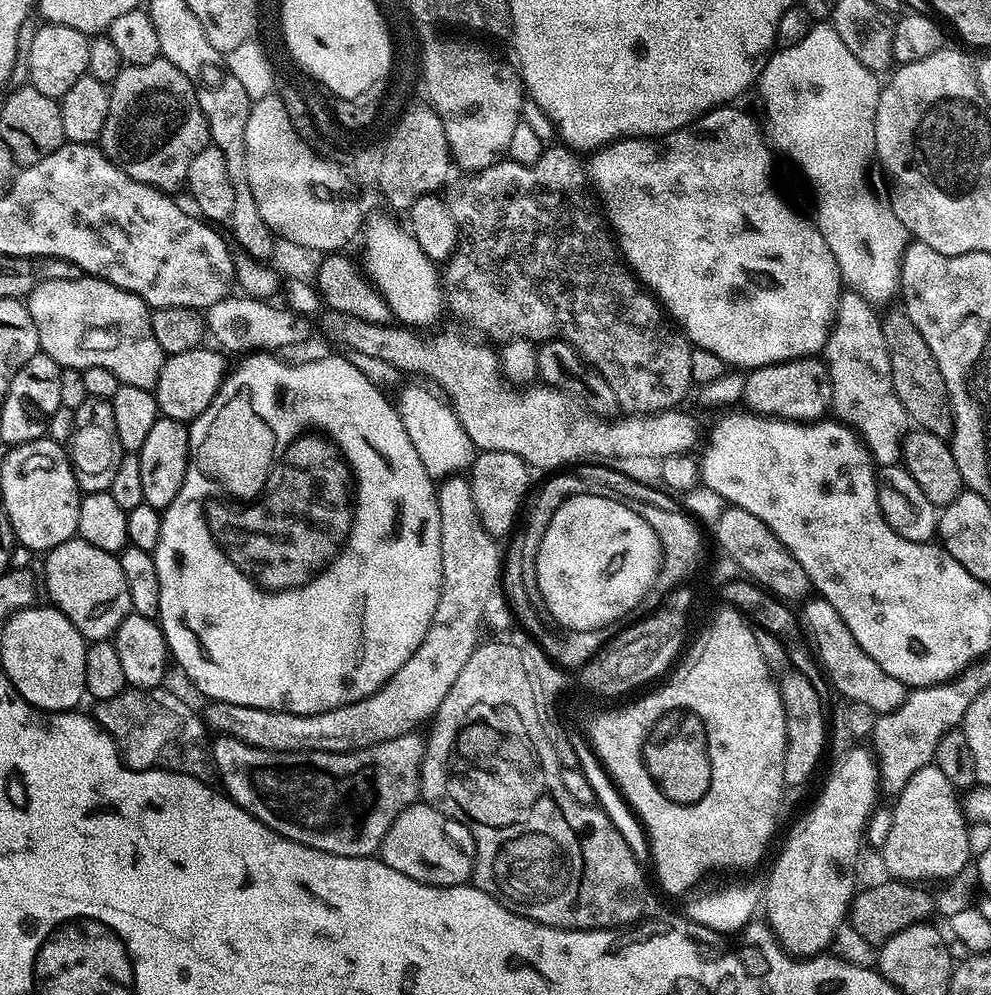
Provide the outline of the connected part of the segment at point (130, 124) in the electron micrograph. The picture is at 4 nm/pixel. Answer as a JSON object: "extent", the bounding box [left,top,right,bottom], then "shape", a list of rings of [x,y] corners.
{"extent":[98,58,210,193],"shape":[[[163,58],[145,64],[129,64],[110,85],[108,97],[110,110],[106,114],[106,126],[102,128],[98,141],[105,156],[109,160],[115,160],[121,170],[130,174],[130,178],[158,188],[161,192],[175,193],[187,181],[194,154],[198,154],[198,150],[202,150],[210,142],[208,123],[202,114],[202,106],[198,106],[190,78],[186,78],[186,74],[178,70],[178,66]]]}

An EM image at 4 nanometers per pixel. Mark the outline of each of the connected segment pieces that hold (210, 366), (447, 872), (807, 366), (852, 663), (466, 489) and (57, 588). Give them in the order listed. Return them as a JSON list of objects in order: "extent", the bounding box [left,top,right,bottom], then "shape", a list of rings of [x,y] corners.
[{"extent":[154,346,229,422],"shape":[[[201,346],[192,350],[169,355],[158,374],[158,382],[154,389],[161,416],[169,416],[175,420],[191,422],[199,418],[210,406],[210,402],[223,386],[226,373],[229,371],[225,353],[215,347]]]},{"extent":[378,802,473,888],"shape":[[[423,802],[409,803],[401,810],[398,818],[384,835],[378,853],[386,866],[406,874],[423,884],[433,884],[439,888],[453,888],[468,884],[472,880],[473,857],[448,833],[449,821],[439,812]]]},{"extent":[742,358,832,422],"shape":[[[805,358],[753,368],[744,376],[742,404],[749,413],[765,418],[819,422],[829,415],[832,406],[828,366],[823,359]]]},{"extent":[802,598,909,714],"shape":[[[823,598],[815,599],[807,601],[809,604],[805,606],[804,612],[802,611],[802,624],[818,657],[819,667],[820,664],[824,667],[829,682],[844,695],[845,701],[863,702],[878,714],[892,712],[902,706],[909,693],[906,685],[898,682],[894,674],[886,674],[886,670],[882,670],[882,666],[878,666],[878,662],[874,662],[874,658],[870,658],[870,654],[866,654],[862,646],[858,646],[854,634],[850,634],[846,622],[842,622],[838,610],[834,610],[830,602]]]},{"extent":[202,474,502,752],"shape":[[[460,474],[445,479],[439,485],[436,501],[442,530],[442,586],[430,630],[426,630],[422,646],[418,646],[418,650],[410,654],[406,666],[402,666],[402,670],[398,670],[398,674],[391,676],[374,694],[353,704],[309,716],[213,700],[205,703],[204,712],[202,708],[202,719],[211,731],[213,728],[213,733],[229,736],[243,744],[271,752],[357,752],[363,748],[378,746],[382,742],[390,742],[399,736],[415,733],[419,724],[427,725],[431,721],[438,706],[442,706],[442,698],[450,694],[450,686],[454,686],[458,674],[462,674],[462,666],[470,662],[470,654],[474,654],[474,650],[481,643],[480,623],[484,620],[484,611],[488,608],[492,587],[496,588],[501,583],[502,569],[502,548],[496,545],[499,544],[497,539],[485,531],[478,518],[471,483]]]},{"extent":[42,538,132,641],"shape":[[[73,538],[51,548],[43,560],[42,588],[52,599],[49,600],[51,607],[70,618],[85,641],[115,637],[118,626],[132,612],[130,586],[126,586],[126,574],[122,574],[119,555],[98,550],[98,546],[90,546],[90,542]]]}]

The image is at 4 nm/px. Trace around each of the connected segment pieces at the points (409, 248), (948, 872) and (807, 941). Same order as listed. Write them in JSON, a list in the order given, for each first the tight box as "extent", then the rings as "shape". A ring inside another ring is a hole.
[{"extent":[364,211,442,330],"shape":[[[387,211],[370,213],[364,221],[364,268],[367,279],[380,297],[388,303],[388,311],[401,325],[413,330],[428,328],[442,312],[442,284],[438,279],[437,265],[424,253],[411,231],[400,224]]]},{"extent":[882,763,970,882],"shape":[[[935,763],[918,770],[918,774],[914,774],[914,778],[906,782],[906,786],[895,797],[896,804],[891,805],[894,822],[882,849],[886,870],[891,879],[947,882],[969,867],[970,824],[965,819],[961,801],[956,801],[956,796],[957,789],[952,787],[946,774],[942,774]]]},{"extent":[762,746,878,958],"shape":[[[855,746],[849,750],[838,763],[837,767],[832,772],[832,777],[824,784],[824,789],[820,792],[820,797],[816,800],[816,805],[797,822],[792,828],[792,833],[788,836],[788,841],[784,844],[784,849],[780,852],[780,857],[776,860],[776,865],[772,868],[772,873],[768,876],[768,889],[762,892],[762,908],[763,911],[768,911],[768,917],[766,917],[766,923],[769,928],[772,929],[773,937],[778,941],[781,948],[790,956],[797,958],[811,958],[821,955],[825,951],[824,948],[832,939],[836,936],[836,931],[840,928],[840,923],[845,923],[846,917],[849,915],[852,907],[852,897],[856,895],[858,891],[858,861],[861,859],[862,851],[860,852],[860,844],[862,848],[862,841],[866,836],[866,829],[868,826],[868,817],[871,816],[874,805],[877,803],[876,792],[878,793],[878,773],[876,771],[876,764],[874,756],[867,747]]]}]

